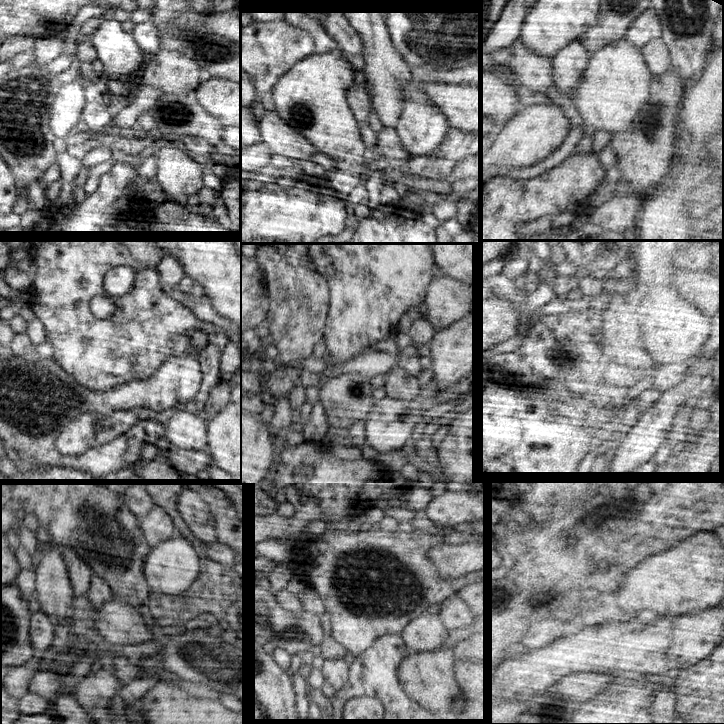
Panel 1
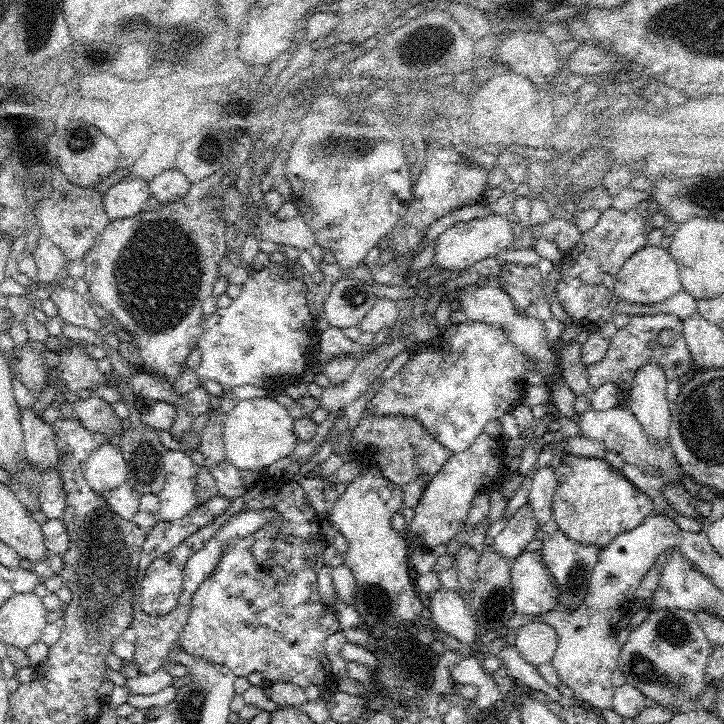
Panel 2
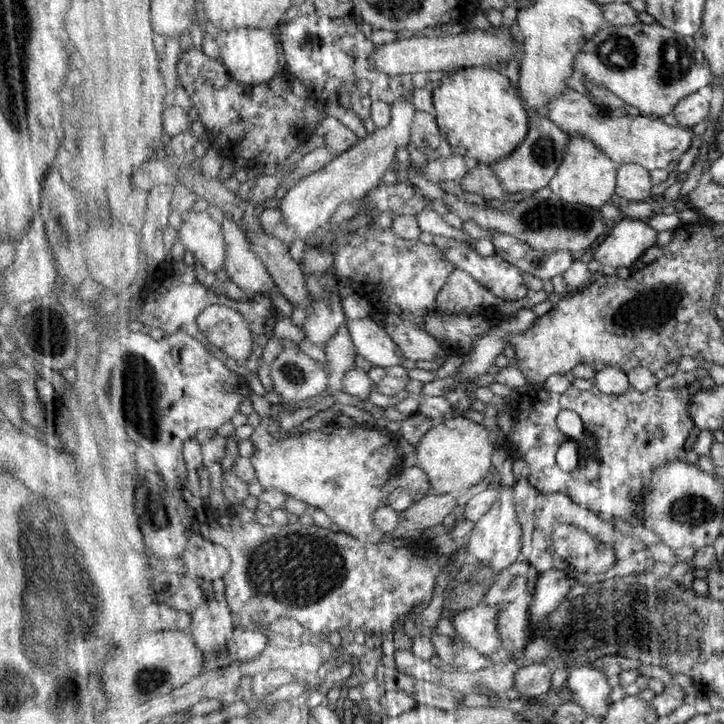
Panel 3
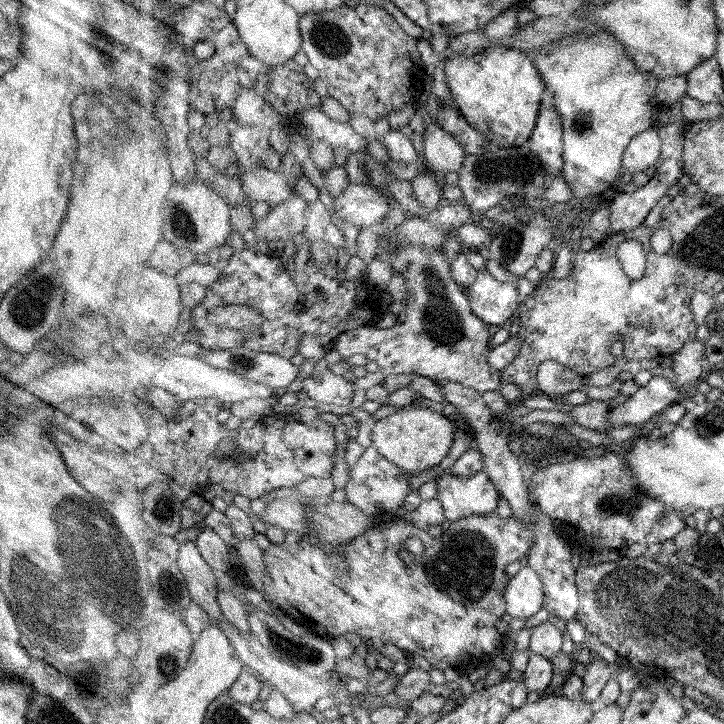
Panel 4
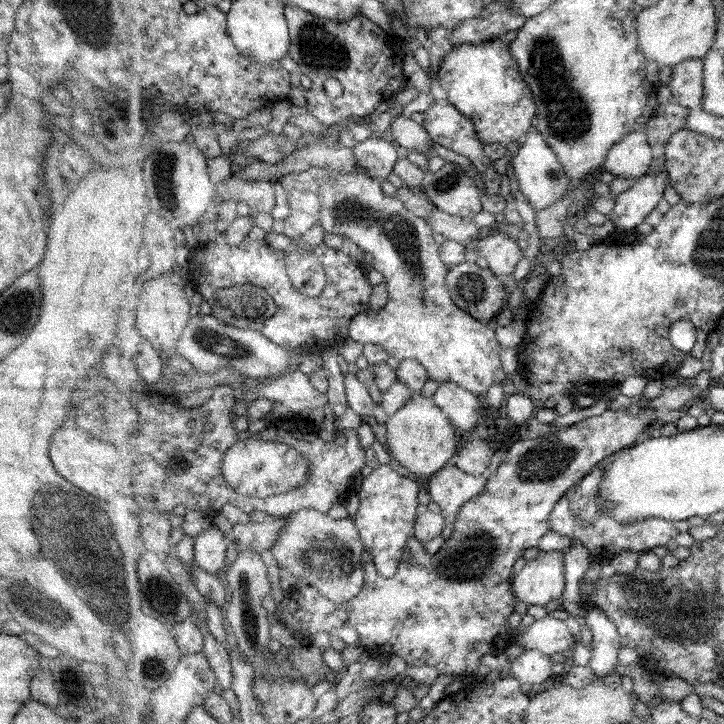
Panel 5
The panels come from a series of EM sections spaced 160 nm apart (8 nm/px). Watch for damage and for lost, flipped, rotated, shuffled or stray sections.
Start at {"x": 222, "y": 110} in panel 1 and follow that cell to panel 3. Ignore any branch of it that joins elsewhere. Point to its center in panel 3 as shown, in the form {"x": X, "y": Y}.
{"x": 588, "y": 177}

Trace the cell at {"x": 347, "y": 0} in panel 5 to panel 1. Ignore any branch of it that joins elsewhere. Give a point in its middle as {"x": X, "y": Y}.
{"x": 613, "y": 85}

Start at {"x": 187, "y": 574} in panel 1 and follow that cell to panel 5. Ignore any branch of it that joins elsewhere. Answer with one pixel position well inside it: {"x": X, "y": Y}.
{"x": 544, "y": 579}

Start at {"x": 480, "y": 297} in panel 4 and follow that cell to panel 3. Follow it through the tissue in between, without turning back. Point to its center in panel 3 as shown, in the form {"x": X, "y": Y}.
{"x": 507, "y": 281}

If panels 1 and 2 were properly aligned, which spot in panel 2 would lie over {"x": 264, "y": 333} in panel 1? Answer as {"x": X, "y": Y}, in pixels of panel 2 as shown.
{"x": 349, "y": 454}

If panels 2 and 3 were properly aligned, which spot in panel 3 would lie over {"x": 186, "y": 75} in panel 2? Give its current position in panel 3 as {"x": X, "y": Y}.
{"x": 73, "y": 562}

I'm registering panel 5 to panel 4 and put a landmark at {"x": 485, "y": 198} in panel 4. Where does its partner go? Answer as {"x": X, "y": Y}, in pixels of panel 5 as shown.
{"x": 469, "y": 192}

